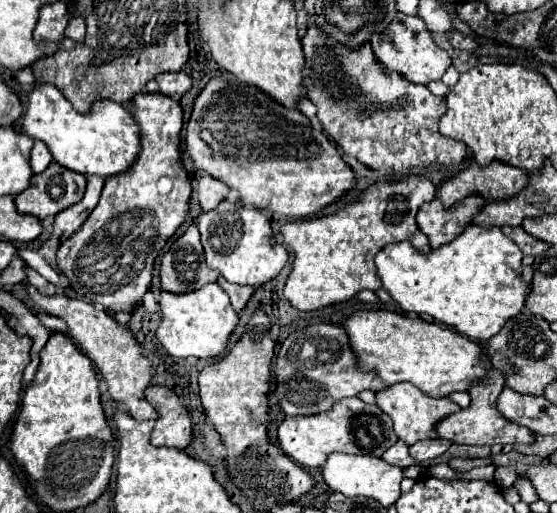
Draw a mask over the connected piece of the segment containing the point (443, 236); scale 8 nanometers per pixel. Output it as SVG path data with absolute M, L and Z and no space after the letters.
M480 195L466 197L458 207L446 209L438 199L426 203L420 207L416 215L416 223L420 231L430 239L430 245L434 249L450 243L456 239L464 227L468 227L474 219L474 215L484 207L484 201Z

